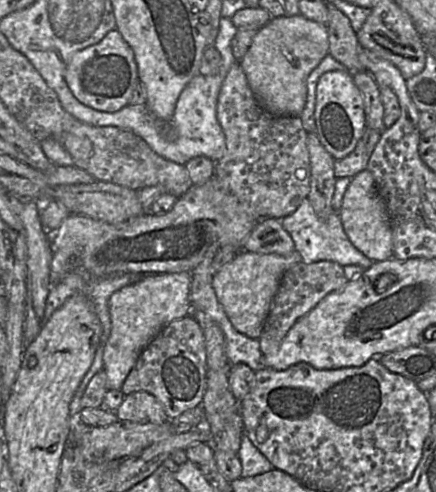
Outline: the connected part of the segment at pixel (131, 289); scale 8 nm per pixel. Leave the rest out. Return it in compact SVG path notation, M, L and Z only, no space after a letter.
M191 272L146 274L138 282L125 286L112 294L108 304L111 323L110 334L104 344L103 355L103 370L106 372L110 390L121 390L142 351L166 325L190 314L191 282Z

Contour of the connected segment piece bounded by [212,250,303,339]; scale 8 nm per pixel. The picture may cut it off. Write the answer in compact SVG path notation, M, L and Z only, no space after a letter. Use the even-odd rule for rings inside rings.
M242 250L214 274L212 288L217 300L239 333L251 339L259 339L285 271L302 261L296 250L285 255L258 254Z

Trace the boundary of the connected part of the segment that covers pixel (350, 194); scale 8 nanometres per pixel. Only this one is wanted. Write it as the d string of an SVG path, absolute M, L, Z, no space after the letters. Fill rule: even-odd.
M365 169L354 177L344 194L340 219L351 243L366 257L383 261L393 257L392 227L385 201L380 196L372 173Z

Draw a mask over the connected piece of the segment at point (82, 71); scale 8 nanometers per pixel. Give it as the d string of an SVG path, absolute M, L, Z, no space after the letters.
M117 29L97 44L77 51L65 70L65 81L75 98L92 109L113 113L130 104L139 82L134 53Z

